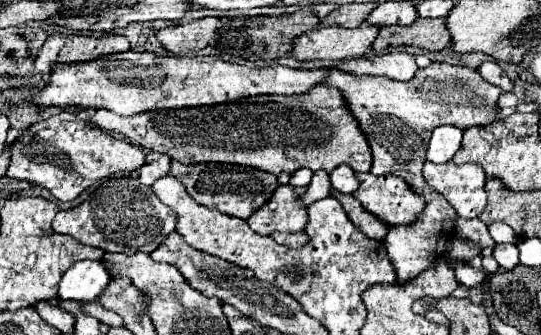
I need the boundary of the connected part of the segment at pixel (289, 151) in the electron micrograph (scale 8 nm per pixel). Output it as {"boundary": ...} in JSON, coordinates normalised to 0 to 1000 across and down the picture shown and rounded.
{"boundary":[[[577,260],[566,284],[473,284],[462,296],[444,296],[433,307],[407,307],[403,319],[340,319],[325,331],[274,331],[262,343],[211,343],[207,331],[181,325],[166,343],[166,367],[192,385],[229,403],[244,433],[259,433],[262,445],[311,457],[318,475],[333,487],[433,487],[455,493],[484,510],[499,510],[506,522],[532,516],[566,499],[573,510],[599,504],[610,516],[617,499],[643,487],[658,516],[684,510],[688,463],[677,427],[677,409],[662,385],[662,367],[651,355],[640,307],[632,307],[628,272],[614,260]]]}

